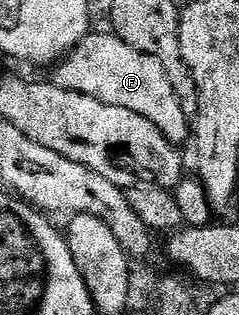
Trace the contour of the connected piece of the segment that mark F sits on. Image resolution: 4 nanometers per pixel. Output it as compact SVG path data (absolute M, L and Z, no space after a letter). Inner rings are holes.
M86 35L53 69L52 82L64 90L108 102L108 106L133 110L140 118L148 118L148 122L159 128L174 145L182 146L185 140L187 143L192 136L192 120L184 114L184 106L180 106L176 90L172 90L172 82L168 82L168 74L164 74L164 66L160 66L156 58L128 46L128 42L116 35L94 35Z

